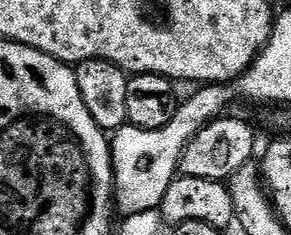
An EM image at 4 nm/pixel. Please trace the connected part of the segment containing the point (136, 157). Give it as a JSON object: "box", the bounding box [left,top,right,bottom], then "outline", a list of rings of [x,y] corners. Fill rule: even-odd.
{"box":[112,84,229,217],"outline":[[[207,84],[194,90],[190,97],[178,105],[176,114],[168,126],[160,130],[144,130],[127,126],[118,129],[112,136],[112,155],[114,157],[114,207],[123,217],[141,212],[153,212],[161,209],[164,194],[168,186],[179,175],[182,163],[182,151],[186,144],[212,120],[219,119],[229,102],[227,85]]]}

